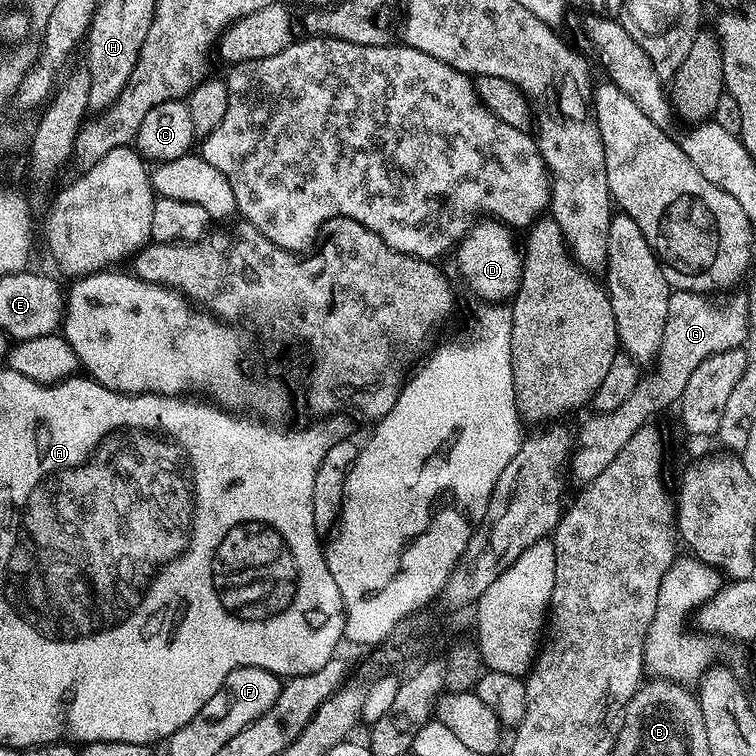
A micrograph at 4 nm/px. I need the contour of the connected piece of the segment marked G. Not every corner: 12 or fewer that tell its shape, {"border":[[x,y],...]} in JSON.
{"border":[[671,293],[656,369],[592,414],[570,452],[598,478],[706,358],[743,345],[745,313]]}

